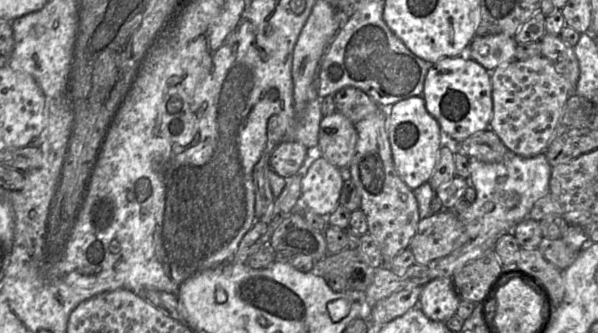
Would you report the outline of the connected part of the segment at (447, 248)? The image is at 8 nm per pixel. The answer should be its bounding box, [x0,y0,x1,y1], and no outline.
[409,209,469,264]

